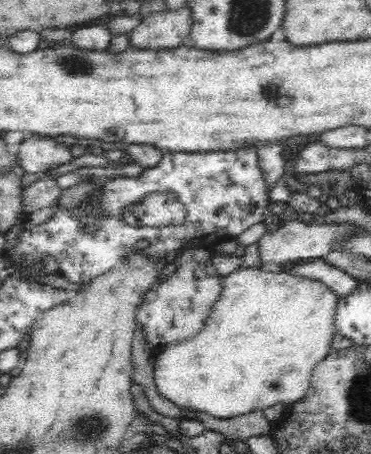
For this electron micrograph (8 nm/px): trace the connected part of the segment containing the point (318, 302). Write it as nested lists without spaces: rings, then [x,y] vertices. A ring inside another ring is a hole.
[[[243,265],[239,270],[233,271],[229,276],[222,277],[222,293],[218,301],[213,305],[209,315],[207,315],[203,328],[199,331],[199,335],[188,338],[187,340],[177,341],[165,345],[165,349],[161,349],[156,355],[153,365],[153,381],[160,395],[175,403],[183,410],[201,412],[217,419],[231,419],[252,411],[261,411],[277,404],[284,404],[285,407],[299,401],[305,397],[305,393],[310,388],[310,379],[312,369],[329,353],[332,338],[336,333],[334,327],[335,311],[337,311],[338,295],[331,289],[328,289],[321,281],[312,281],[311,278],[296,277],[295,274],[281,273],[266,269],[259,269],[257,266],[248,268]]]

